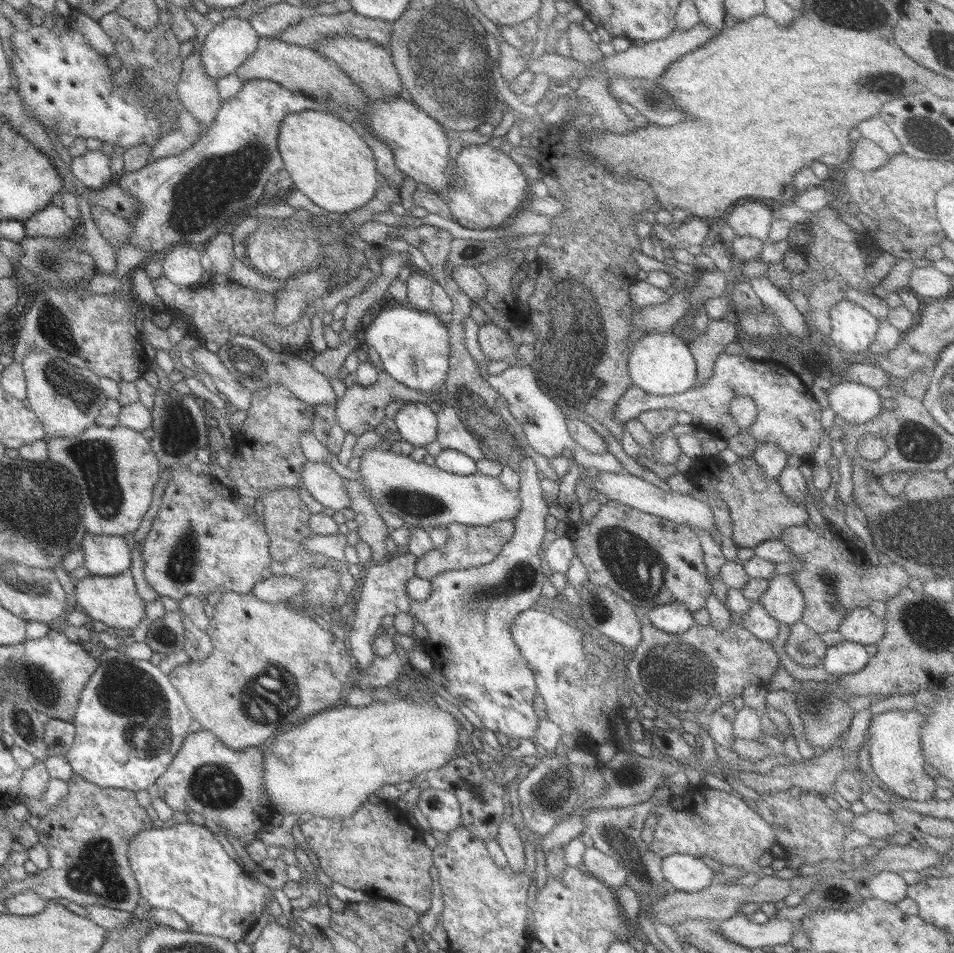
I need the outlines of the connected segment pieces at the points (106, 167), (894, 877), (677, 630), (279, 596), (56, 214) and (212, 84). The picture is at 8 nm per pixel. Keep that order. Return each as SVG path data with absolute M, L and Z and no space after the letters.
M101 149L87 150L81 157L74 157L71 173L81 186L103 189L116 176L110 171L110 156Z
M892 872L873 873L863 884L870 889L872 896L892 904L906 897L909 887L902 875Z
M679 602L654 606L646 614L649 621L666 634L684 634L695 623L693 612Z
M270 575L252 587L250 593L264 602L286 602L293 600L295 596L303 594L305 584L294 577L277 577Z
M51 204L40 213L33 214L32 218L24 221L23 224L26 237L64 238L72 233L76 221L69 218L63 208Z
M200 52L191 53L183 59L177 95L184 108L199 120L204 134L212 124L222 100L216 80L205 73Z

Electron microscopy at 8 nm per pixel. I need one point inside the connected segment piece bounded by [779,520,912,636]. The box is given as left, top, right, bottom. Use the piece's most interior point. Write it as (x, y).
(834, 578)

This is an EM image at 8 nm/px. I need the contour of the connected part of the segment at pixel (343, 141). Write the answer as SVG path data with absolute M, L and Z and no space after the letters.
M308 110L288 114L280 125L278 148L286 174L292 177L292 189L300 191L317 206L333 216L362 209L382 190L372 149L336 114Z

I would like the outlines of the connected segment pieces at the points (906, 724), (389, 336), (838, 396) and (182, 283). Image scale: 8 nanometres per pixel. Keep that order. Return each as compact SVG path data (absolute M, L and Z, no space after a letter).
M894 709L890 712L874 714L872 719L870 719L870 725L868 725L866 740L863 742L863 745L868 746L870 754L869 764L871 764L871 768L876 776L875 780L890 794L909 801L917 800L918 802L924 802L925 800L930 800L934 797L934 790L937 787L936 781L924 769L927 763L924 760L922 748L920 748L920 735L918 734L918 731L922 729L922 725L924 725L924 715L916 711Z
M380 305L376 318L364 330L363 342L364 347L372 346L372 350L376 350L382 360L382 370L400 384L422 393L441 392L449 367L450 342L447 325L437 315L430 311L418 311L409 306L401 305L389 308Z
M836 380L828 391L829 407L836 417L856 425L874 420L884 407L876 389L860 383Z
M176 245L162 262L162 276L178 287L194 287L201 283L204 276L201 248L188 245Z

